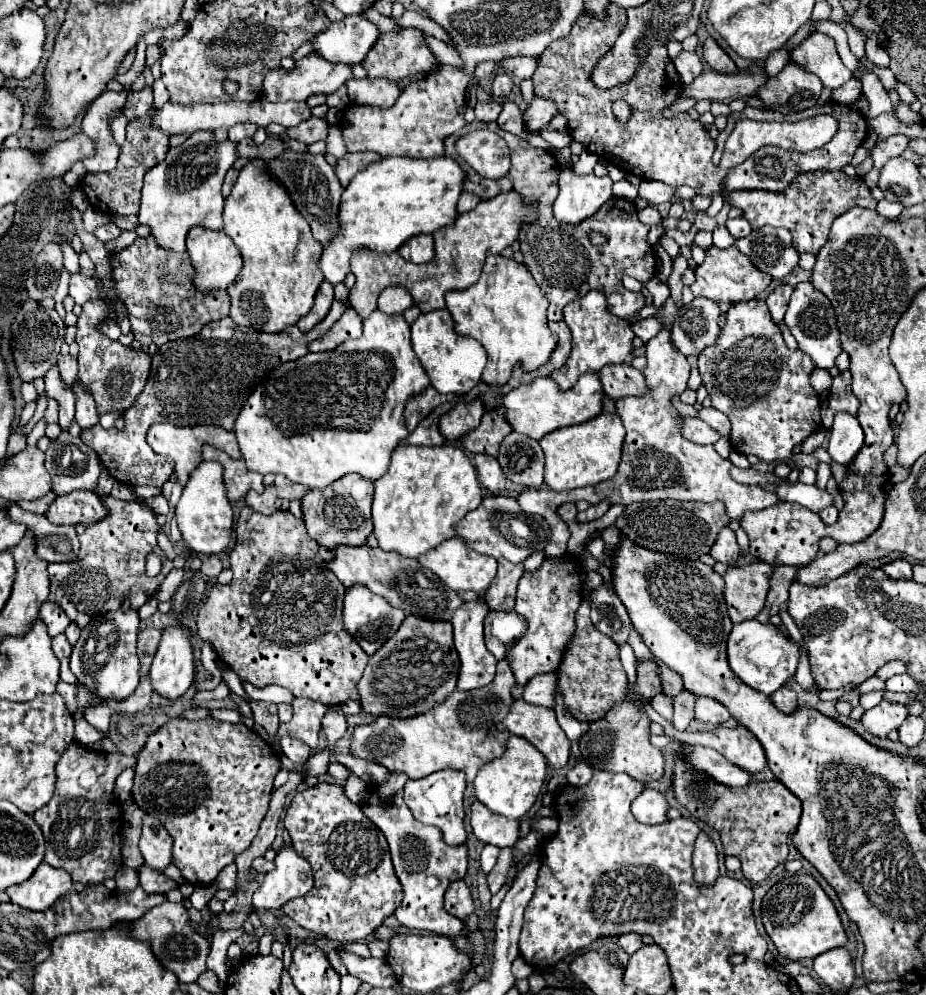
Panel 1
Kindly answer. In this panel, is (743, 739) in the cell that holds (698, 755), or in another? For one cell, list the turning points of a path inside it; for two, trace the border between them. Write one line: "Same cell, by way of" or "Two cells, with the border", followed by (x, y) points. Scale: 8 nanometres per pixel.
Two cells, with the border (678, 743), (712, 747), (720, 752), (720, 754), (723, 754), (728, 762), (740, 766), (740, 768), (748, 770), (748, 772), (755, 775)

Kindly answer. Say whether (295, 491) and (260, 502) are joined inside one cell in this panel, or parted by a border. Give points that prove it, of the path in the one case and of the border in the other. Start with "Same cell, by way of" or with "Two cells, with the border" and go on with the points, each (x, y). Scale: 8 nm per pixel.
Two cells, with the border (274, 485), (275, 489), (277, 490), (277, 495), (280, 499)

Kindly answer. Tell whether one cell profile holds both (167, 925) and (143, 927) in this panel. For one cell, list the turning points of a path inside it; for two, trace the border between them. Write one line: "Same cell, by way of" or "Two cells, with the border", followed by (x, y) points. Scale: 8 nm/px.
Same cell, by way of (154, 927)

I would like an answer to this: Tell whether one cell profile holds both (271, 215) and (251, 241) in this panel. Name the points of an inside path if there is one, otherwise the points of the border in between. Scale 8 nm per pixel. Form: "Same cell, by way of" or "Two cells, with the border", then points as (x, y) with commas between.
Same cell, by way of (265, 229)

